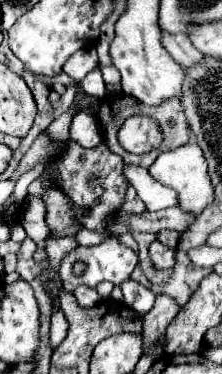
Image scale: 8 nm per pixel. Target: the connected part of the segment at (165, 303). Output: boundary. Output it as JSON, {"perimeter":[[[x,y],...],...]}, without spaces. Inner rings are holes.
{"perimeter":[[[156,296],[156,304],[148,314],[144,314],[144,352],[146,354],[156,352],[156,344],[162,338],[162,332],[174,320],[178,310],[180,308],[172,298]]]}

